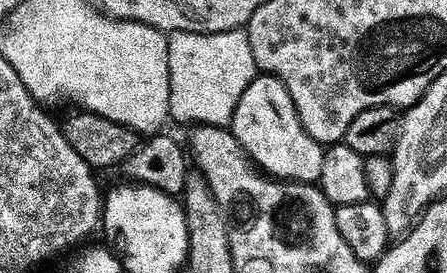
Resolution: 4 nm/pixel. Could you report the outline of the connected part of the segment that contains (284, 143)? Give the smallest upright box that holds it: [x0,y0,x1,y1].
[229,76,326,184]

